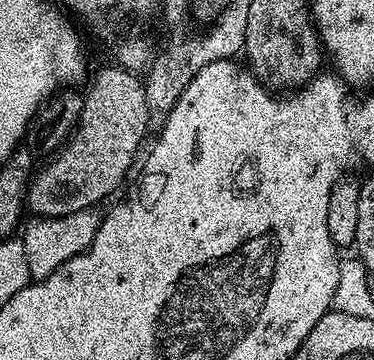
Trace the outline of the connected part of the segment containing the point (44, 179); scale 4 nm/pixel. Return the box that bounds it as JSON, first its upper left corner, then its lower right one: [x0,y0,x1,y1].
[26,65,150,217]

